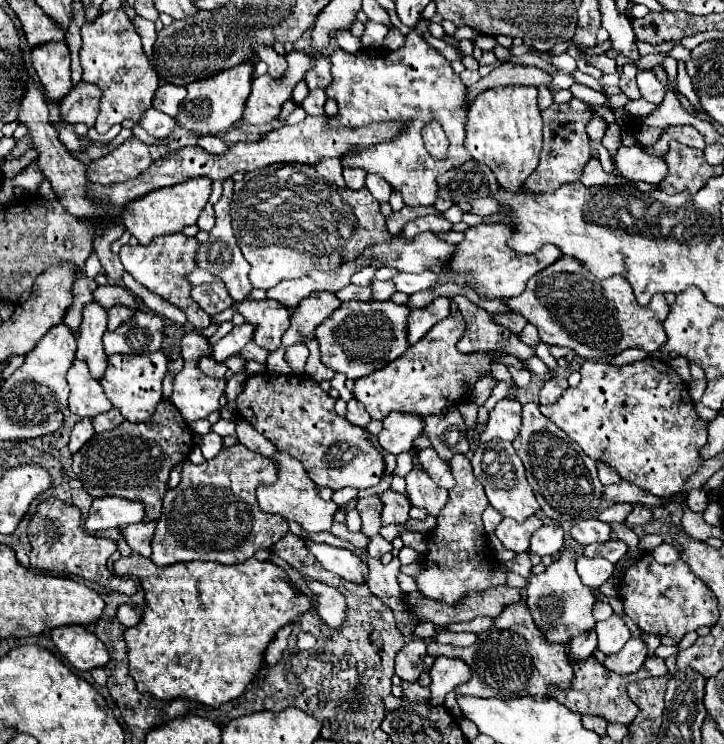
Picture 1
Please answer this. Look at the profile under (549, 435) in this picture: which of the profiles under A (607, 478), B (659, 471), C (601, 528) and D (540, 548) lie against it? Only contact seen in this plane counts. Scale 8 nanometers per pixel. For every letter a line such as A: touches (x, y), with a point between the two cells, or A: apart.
A: touches (597, 474)
B: touches (565, 433)
C: touches (585, 519)
D: touches (553, 520)

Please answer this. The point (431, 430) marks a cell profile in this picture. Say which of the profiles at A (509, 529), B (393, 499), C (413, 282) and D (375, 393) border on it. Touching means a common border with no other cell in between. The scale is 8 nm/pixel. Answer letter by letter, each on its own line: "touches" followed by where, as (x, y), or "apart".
A: apart
B: apart
C: apart
D: touches (440, 411)

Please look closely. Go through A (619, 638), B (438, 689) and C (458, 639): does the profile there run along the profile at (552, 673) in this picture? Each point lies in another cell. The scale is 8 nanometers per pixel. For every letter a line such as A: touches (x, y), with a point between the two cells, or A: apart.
A: apart
B: touches (464, 662)
C: touches (456, 645)

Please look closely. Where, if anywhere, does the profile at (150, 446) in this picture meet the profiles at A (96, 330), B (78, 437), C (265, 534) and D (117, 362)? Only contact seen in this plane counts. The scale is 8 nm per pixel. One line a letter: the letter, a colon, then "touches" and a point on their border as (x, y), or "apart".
A: apart
B: touches (84, 443)
C: touches (162, 506)
D: touches (148, 419)

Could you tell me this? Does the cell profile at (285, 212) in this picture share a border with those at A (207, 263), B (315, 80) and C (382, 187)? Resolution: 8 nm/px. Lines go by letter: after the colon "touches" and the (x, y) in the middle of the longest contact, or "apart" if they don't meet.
A: touches (236, 239)
B: apart
C: touches (372, 194)

